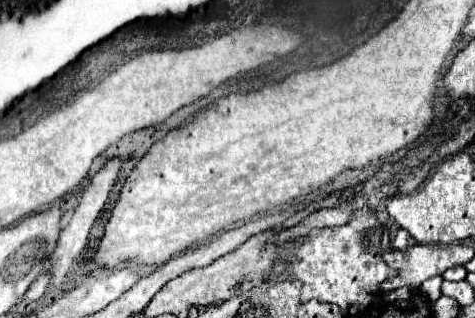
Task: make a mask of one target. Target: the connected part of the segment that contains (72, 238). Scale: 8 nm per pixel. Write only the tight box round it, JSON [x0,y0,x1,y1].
[50,157,120,287]

